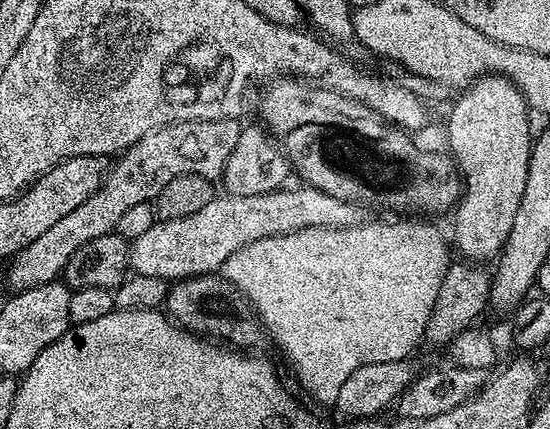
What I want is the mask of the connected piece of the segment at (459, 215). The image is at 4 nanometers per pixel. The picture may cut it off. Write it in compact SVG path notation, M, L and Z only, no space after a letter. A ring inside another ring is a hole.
M495 76L481 77L479 81L475 81L465 86L465 88L463 88L461 92L459 93L462 93L462 94L460 94L459 97L455 99L454 106L452 106L450 109L450 118L448 118L446 121L446 141L448 144L450 144L451 155L454 156L455 162L453 161L453 164L456 166L456 169L457 169L456 164L458 164L458 169L460 172L462 172L462 181L460 180L461 193L458 198L458 204L452 213L452 216L454 216L454 241L452 237L452 245L455 250L457 250L456 248L458 248L459 251L462 252L464 256L466 256L463 258L469 259L471 262L474 262L474 263L486 263L486 260L488 260L489 257L490 257L490 260L497 258L498 254L502 252L504 243L508 239L508 231L512 231L512 222L516 220L516 211L520 208L520 199L524 195L524 183L528 183L528 163L530 162L530 147L532 144L532 132L530 133L530 117L532 118L532 113L531 113L531 110L527 106L526 100L524 99L524 95L516 88L516 86L514 86L510 82L510 80L507 79L507 77L495 77Z

